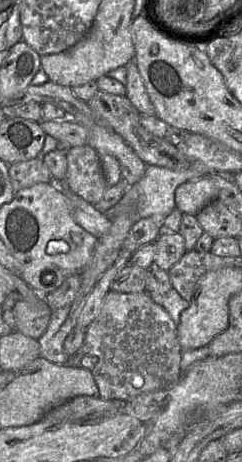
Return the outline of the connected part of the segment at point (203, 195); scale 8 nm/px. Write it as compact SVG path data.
M209 176L198 177L179 185L175 191L176 208L196 216L208 203L217 199L218 190Z

